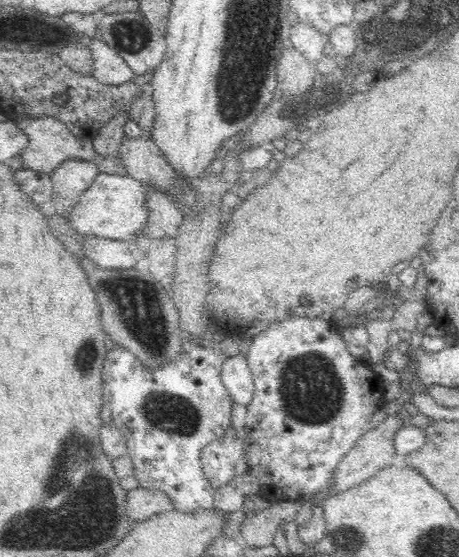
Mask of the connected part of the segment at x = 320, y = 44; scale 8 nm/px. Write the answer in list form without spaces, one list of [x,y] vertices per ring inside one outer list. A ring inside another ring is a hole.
[[[301,22],[294,23],[290,33],[289,41],[292,47],[298,49],[307,60],[316,65],[325,57],[324,45],[329,41],[329,35],[319,33],[313,27]]]

